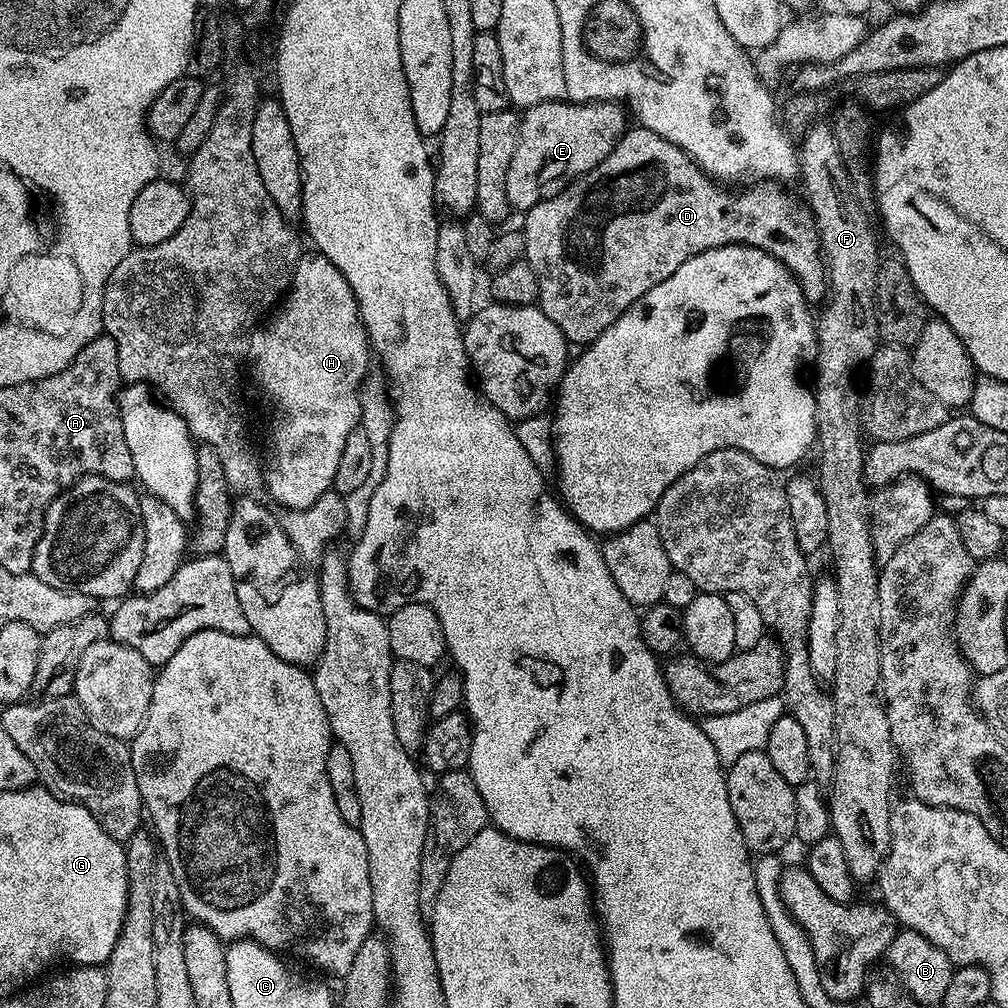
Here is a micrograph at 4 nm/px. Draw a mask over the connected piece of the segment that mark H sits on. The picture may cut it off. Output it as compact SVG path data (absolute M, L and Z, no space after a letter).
M315 250L309 252L309 256L308 253L301 255L300 261L296 264L292 283L289 284L282 303L275 309L276 317L265 328L257 327L246 340L247 363L252 363L252 372L256 375L256 380L260 383L261 390L268 395L273 410L276 411L276 417L272 420L272 453L269 454L268 464L266 460L266 467L262 472L262 484L265 489L268 487L269 494L284 510L299 510L314 506L314 502L318 502L318 498L322 498L332 488L334 474L338 471L338 457L342 454L342 446L346 446L346 434L357 428L362 420L362 403L360 404L360 396L356 391L359 390L360 383L368 372L368 356L370 357L368 336L364 332L364 323L360 321L360 311L346 278L342 278L342 272L338 270L338 266L334 266L334 262L330 262L330 258L320 255Z

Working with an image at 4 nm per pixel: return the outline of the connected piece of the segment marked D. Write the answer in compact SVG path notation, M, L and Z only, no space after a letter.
M629 127L618 143L610 150L610 154L606 154L606 158L602 158L602 162L598 162L598 166L594 166L583 176L576 177L557 196L552 196L548 200L539 200L534 207L523 213L524 259L527 260L528 265L532 267L534 274L538 277L538 307L546 314L546 318L550 318L550 322L554 322L554 326L558 326L558 330L562 330L562 334L567 338L569 345L587 346L592 341L597 340L627 308L634 306L634 302L638 302L650 290L654 290L654 286L658 286L658 282L666 282L666 278L670 278L670 274L674 274L674 270L678 270L678 266L682 266L682 262L702 254L707 248L738 244L741 243L742 237L752 238L748 237L752 235L765 236L766 239L772 240L769 244L766 244L767 251L771 252L776 259L782 261L791 270L792 275L799 280L801 288L804 289L805 300L812 306L823 305L829 294L828 277L825 276L819 234L809 209L804 206L799 208L786 193L779 192L776 188L756 188L753 192L742 193L737 200L730 193L723 192L723 190L728 191L721 187L719 183L714 182L711 176L707 176L694 163L691 156L686 155L678 146L674 146L674 142L654 134L654 130L649 128Z

